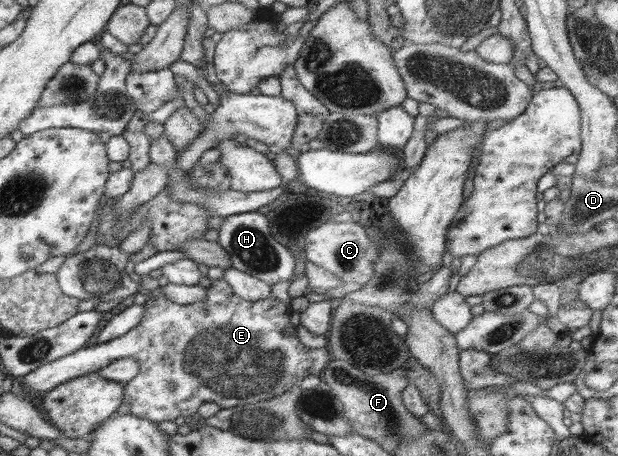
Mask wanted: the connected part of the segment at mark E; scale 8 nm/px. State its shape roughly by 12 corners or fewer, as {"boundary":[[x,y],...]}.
{"boundary":[[222,279],[146,299],[115,339],[22,376],[28,393],[136,359],[129,412],[158,423],[319,375],[273,297]]}

